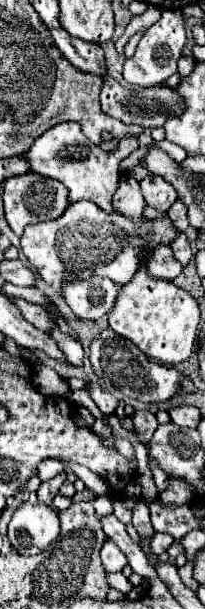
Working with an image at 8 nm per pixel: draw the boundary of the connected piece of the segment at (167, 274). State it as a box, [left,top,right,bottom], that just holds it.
[148,244,182,280]

